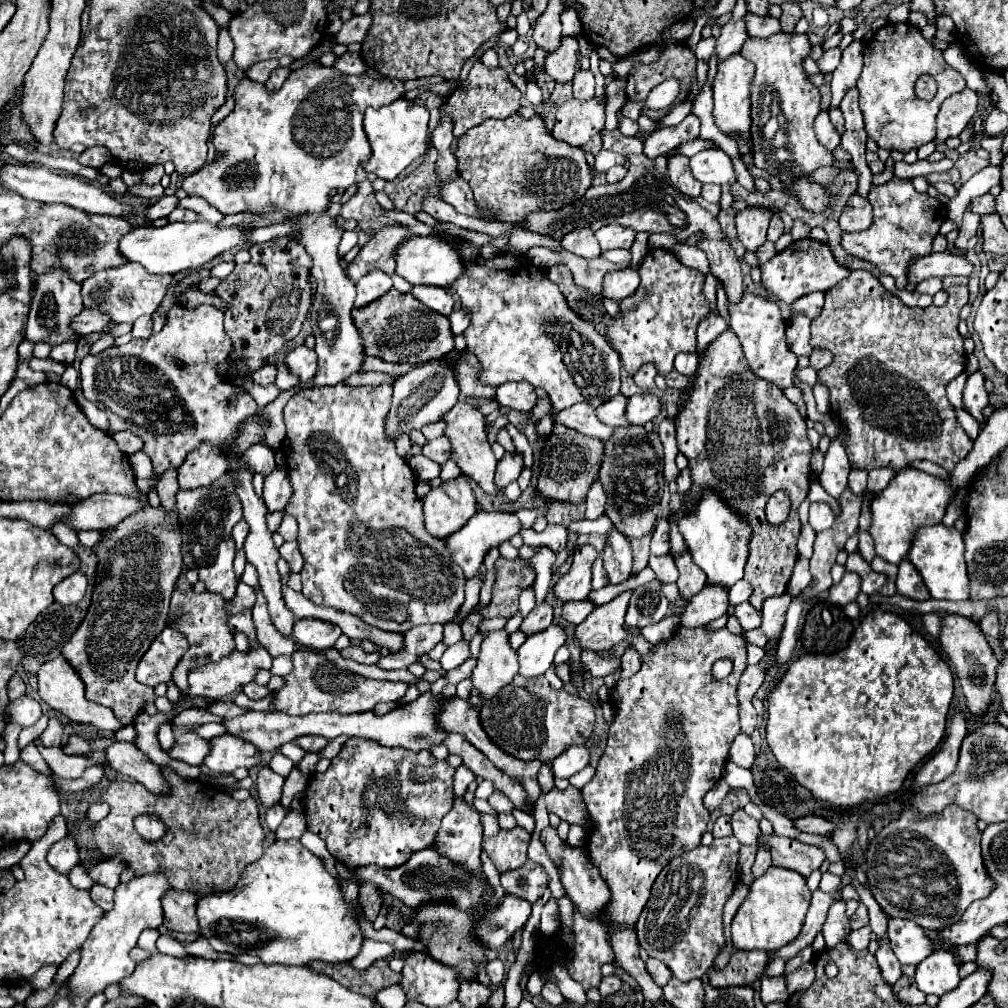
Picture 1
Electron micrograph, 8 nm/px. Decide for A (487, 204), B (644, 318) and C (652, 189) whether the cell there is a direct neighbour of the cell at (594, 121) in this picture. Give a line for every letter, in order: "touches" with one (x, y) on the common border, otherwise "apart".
A: touches (563, 141)
B: apart
C: apart

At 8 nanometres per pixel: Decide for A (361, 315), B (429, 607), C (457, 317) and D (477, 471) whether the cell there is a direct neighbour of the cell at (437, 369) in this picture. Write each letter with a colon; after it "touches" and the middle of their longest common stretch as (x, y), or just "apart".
A: touches (428, 360)
B: touches (385, 416)
C: apart
D: touches (450, 408)

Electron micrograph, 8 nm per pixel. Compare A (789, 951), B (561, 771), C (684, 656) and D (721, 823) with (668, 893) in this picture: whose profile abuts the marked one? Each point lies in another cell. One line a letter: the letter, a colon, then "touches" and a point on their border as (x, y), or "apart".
A: apart
B: apart
C: touches (657, 877)
D: touches (723, 837)

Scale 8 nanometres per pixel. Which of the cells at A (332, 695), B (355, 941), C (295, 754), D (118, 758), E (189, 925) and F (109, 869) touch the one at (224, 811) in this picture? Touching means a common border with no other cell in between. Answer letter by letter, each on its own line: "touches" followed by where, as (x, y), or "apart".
A: apart
B: touches (236, 880)
C: apart
D: touches (143, 784)
E: touches (186, 889)
F: touches (120, 857)

